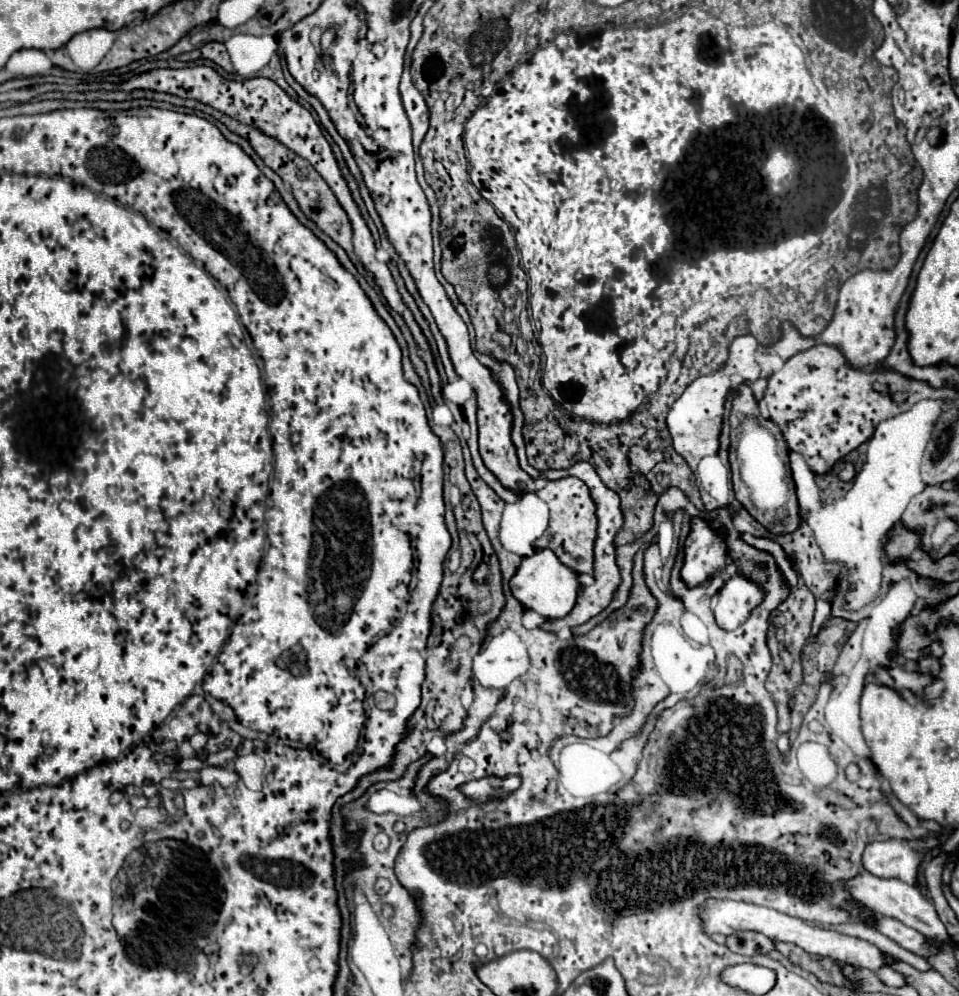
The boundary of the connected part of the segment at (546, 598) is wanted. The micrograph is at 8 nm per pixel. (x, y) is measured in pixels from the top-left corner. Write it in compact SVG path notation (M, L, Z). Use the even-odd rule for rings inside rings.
M541 549L535 555L525 557L509 585L513 595L521 601L525 609L533 609L547 619L559 619L571 613L571 609L575 607L577 595L581 591L579 575L573 569L567 569L551 549Z

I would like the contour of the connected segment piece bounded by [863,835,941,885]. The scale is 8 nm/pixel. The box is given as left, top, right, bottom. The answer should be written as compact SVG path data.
M927 835L925 841L875 841L869 843L863 853L863 867L877 877L895 877L915 885L919 863L925 853L939 843L935 835Z

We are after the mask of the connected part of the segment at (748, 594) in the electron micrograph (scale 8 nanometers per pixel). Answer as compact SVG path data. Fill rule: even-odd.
M731 575L721 587L719 603L715 605L717 625L725 631L737 629L749 617L751 609L763 601L763 591L741 575Z

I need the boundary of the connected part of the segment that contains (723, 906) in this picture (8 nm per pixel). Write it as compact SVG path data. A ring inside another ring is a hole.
M709 899L703 907L701 907L701 917L703 917L703 925L705 931L709 935L713 933L723 933L723 935L735 935L741 931L757 931L767 935L773 941L787 941L793 943L801 949L805 949L807 953L815 953L815 955L825 955L831 957L835 961L845 961L857 967L865 967L869 971L879 971L881 967L891 967L897 959L891 957L889 953L883 953L879 947L875 947L873 943L859 939L859 937L849 937L843 935L839 931L833 929L825 929L825 927L817 927L813 923L789 917L785 913L779 913L775 909L767 909L761 905L751 905L751 903L739 903L739 901L717 901L717 899Z

